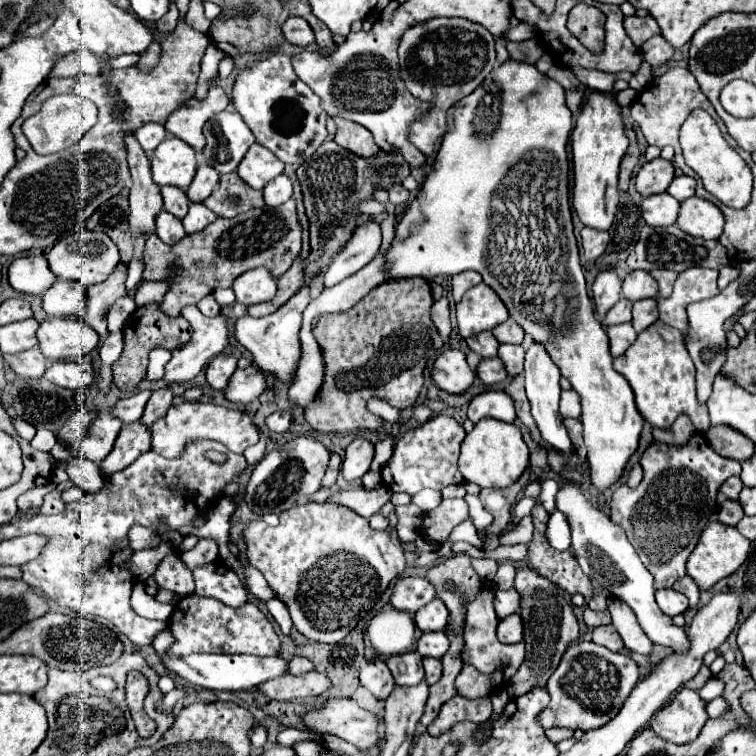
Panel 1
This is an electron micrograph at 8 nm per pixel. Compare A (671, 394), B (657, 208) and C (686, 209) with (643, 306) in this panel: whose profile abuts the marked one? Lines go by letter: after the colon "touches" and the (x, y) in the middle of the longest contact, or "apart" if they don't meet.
A: touches (648, 326)
B: apart
C: apart

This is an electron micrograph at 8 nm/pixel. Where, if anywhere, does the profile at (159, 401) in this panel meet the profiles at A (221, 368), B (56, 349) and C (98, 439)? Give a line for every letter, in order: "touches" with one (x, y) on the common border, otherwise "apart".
A: apart
B: apart
C: apart

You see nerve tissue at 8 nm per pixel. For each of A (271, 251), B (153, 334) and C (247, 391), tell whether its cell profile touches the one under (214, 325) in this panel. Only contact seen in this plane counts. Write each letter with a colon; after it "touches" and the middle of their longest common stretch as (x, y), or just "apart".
A: touches (185, 305)
B: touches (191, 333)
C: apart

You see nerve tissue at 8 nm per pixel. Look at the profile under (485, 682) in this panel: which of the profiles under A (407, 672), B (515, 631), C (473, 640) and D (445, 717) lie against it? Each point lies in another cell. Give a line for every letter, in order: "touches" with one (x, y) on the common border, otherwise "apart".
A: apart
B: apart
C: touches (476, 669)
D: touches (470, 698)

